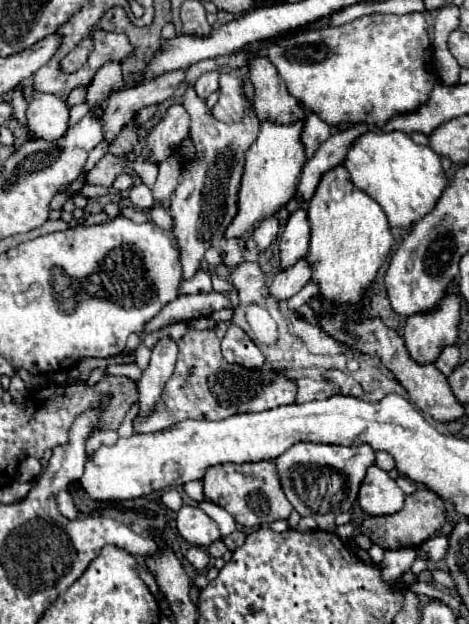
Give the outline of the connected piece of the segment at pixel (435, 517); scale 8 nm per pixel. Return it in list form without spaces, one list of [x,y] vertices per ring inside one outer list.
[[[416,490],[414,494],[406,496],[406,504],[400,512],[390,516],[370,516],[362,522],[362,534],[366,534],[374,544],[378,544],[384,550],[396,550],[396,548],[418,548],[424,540],[434,536],[440,526],[444,524],[444,502],[432,492],[432,490]]]

